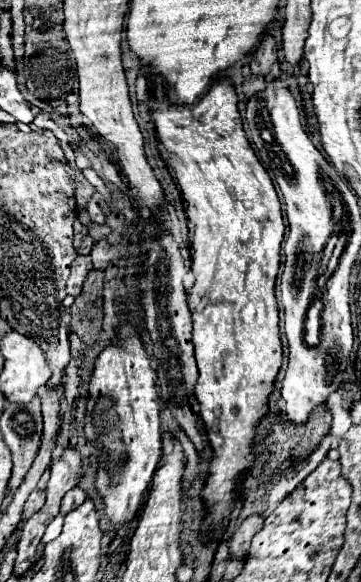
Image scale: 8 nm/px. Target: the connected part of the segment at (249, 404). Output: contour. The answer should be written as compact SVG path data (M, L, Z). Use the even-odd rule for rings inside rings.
M228 78L214 82L212 88L194 106L172 104L168 96L156 96L154 106L156 108L150 110L150 118L156 126L163 152L168 151L163 153L163 157L176 174L186 204L186 216L194 224L190 254L196 282L188 296L188 306L194 322L192 342L196 346L196 362L200 372L194 396L200 402L200 416L214 450L210 476L202 490L202 498L208 506L204 528L208 530L220 526L232 512L234 478L252 462L254 426L258 418L268 410L268 394L272 392L274 378L282 366L274 282L280 268L280 242L284 240L284 222L272 180L266 168L258 162L244 134L242 118L238 112L238 96Z

